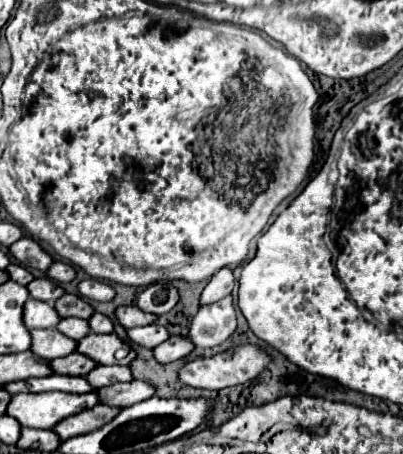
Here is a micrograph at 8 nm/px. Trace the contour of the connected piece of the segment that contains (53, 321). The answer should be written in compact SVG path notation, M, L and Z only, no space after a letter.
M28 299L26 307L22 311L22 321L26 321L26 327L36 329L36 327L56 327L60 317L54 311L50 303L42 303L36 299Z

